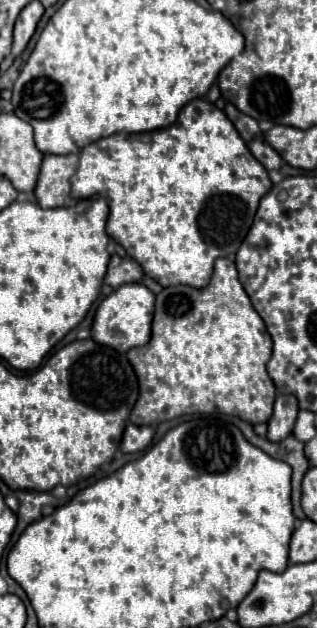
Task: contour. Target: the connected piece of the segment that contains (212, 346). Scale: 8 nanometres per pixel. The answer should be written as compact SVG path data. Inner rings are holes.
M220 257L214 265L210 283L202 289L188 285L162 289L162 293L156 295L150 343L128 351L128 361L132 361L132 367L140 377L140 401L136 401L130 421L134 425L152 425L190 411L212 413L212 407L216 407L218 413L242 417L252 425L266 423L272 417L276 385L266 371L266 363L272 355L272 337L264 327L262 317L256 313L238 281L238 271L232 259Z

